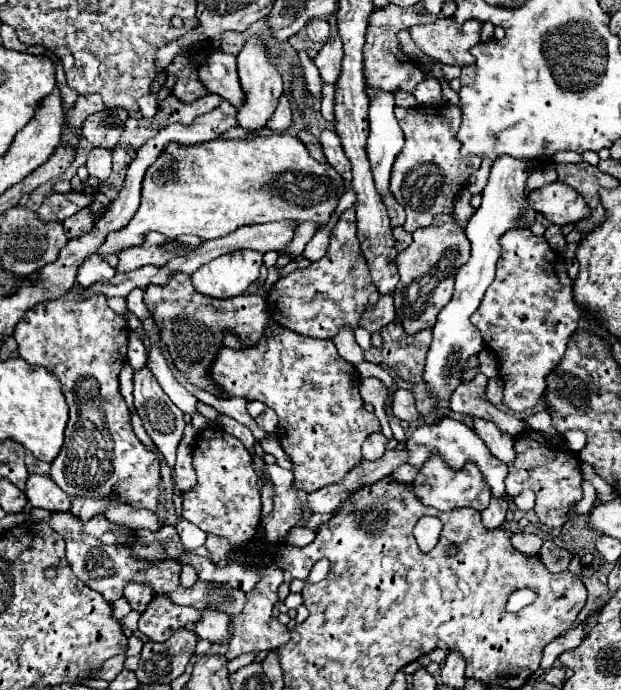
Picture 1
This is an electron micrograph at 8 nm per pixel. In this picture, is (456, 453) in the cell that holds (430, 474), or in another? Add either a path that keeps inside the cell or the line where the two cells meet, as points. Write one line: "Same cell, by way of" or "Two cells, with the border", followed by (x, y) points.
Two cells, with the border (418, 472), (432, 456), (439, 456), (455, 471), (460, 471), (469, 463), (474, 463), (478, 465), (483, 481), (490, 489), (492, 498)

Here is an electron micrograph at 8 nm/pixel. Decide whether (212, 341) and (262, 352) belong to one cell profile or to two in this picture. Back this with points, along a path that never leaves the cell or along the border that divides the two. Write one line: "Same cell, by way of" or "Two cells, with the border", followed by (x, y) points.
Two cells, with the border (241, 349), (255, 347), (255, 345), (259, 342), (259, 339), (261, 339), (261, 337), (264, 335)

